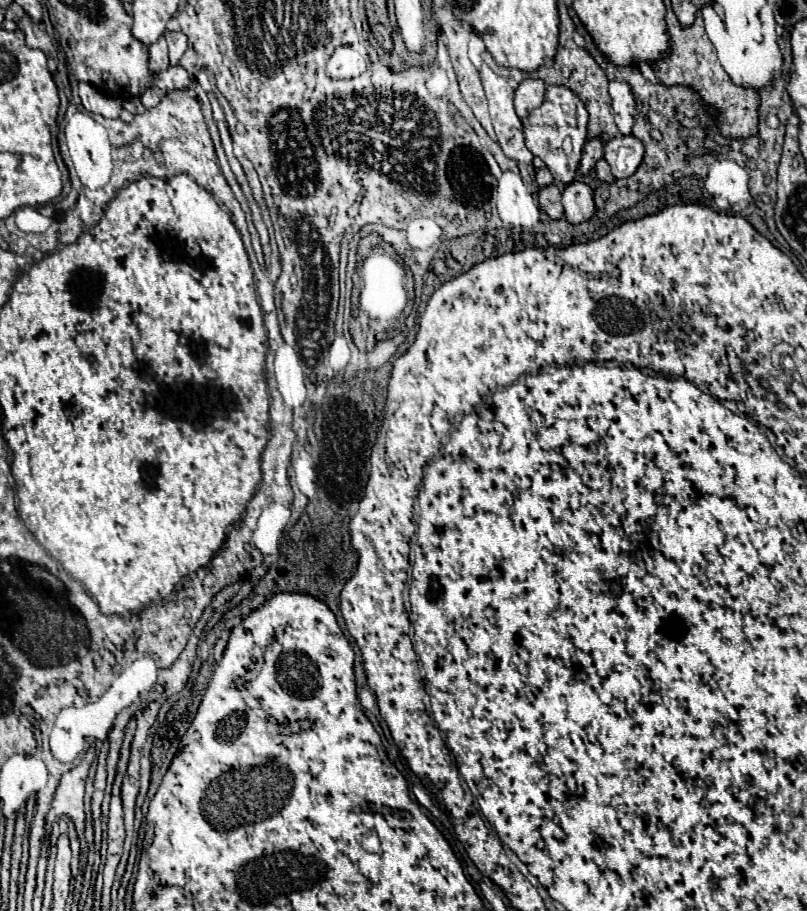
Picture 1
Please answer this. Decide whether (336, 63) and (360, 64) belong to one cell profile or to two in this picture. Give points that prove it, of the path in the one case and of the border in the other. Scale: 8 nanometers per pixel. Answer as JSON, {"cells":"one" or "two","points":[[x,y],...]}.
{"cells":"one","points":[[346,61]]}

